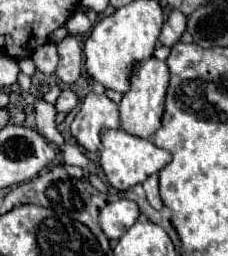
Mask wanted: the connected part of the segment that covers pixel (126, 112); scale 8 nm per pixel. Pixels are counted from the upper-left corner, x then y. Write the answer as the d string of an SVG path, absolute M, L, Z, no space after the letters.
M156 57L138 61L130 77L130 91L124 93L120 101L120 127L130 135L150 139L162 125L166 87L168 87L168 65L164 61Z

